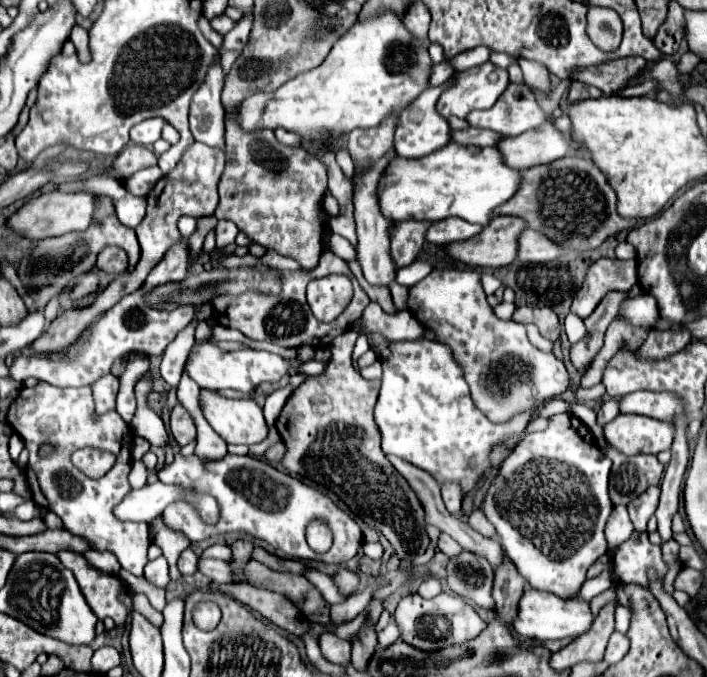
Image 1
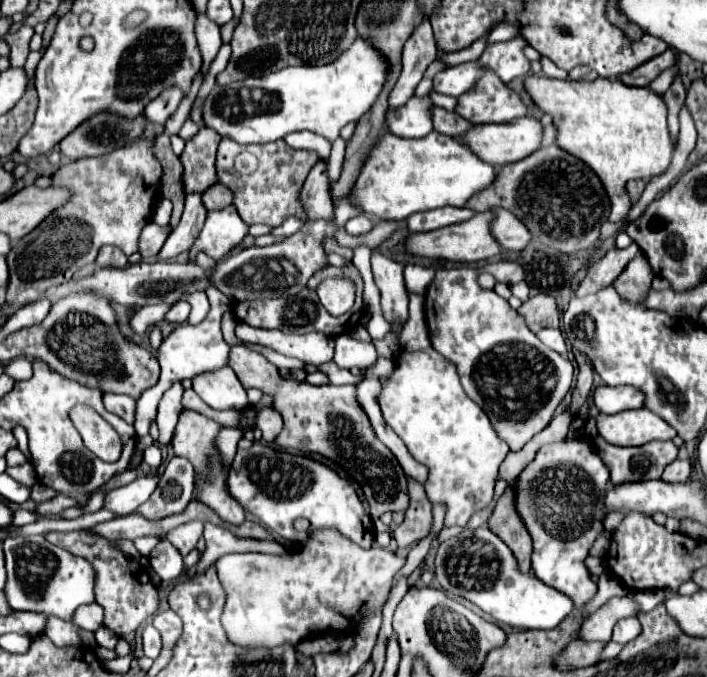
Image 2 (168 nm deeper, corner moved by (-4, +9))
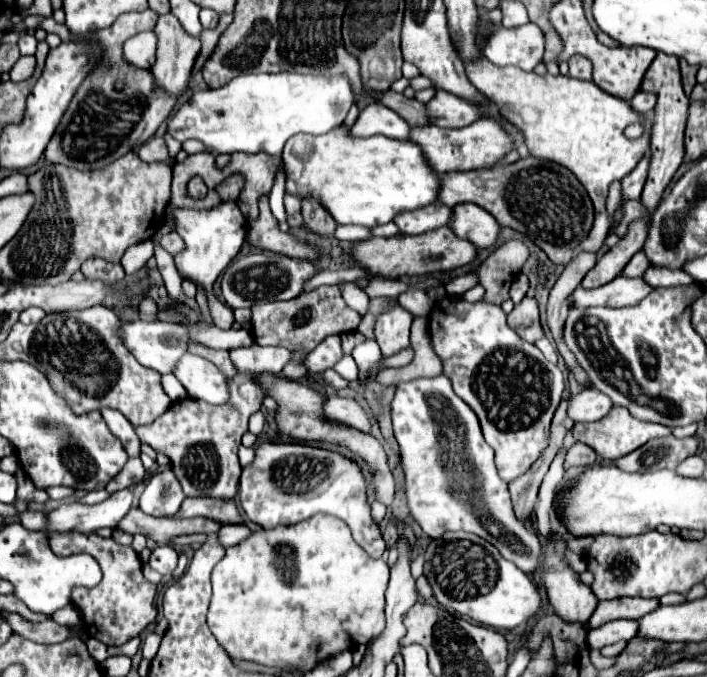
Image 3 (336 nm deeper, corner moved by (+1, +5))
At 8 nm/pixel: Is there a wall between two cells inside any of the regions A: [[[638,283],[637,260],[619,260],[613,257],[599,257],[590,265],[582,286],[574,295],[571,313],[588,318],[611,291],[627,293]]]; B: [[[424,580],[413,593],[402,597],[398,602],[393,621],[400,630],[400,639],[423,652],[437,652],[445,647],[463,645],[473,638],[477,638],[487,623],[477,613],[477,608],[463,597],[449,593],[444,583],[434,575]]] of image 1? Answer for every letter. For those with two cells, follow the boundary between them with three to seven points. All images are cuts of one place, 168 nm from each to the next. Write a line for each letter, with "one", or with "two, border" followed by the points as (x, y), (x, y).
A: one
B: two, border (444, 589), (426, 599), (413, 591)

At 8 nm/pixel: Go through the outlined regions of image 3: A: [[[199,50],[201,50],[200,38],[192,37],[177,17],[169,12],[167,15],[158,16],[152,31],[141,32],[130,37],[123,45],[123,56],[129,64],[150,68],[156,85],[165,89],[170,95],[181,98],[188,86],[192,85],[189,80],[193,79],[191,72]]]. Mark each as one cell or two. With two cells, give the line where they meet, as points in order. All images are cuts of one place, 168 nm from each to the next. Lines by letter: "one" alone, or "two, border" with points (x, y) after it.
A: two, border (153, 30), (156, 38), (155, 59), (149, 67)

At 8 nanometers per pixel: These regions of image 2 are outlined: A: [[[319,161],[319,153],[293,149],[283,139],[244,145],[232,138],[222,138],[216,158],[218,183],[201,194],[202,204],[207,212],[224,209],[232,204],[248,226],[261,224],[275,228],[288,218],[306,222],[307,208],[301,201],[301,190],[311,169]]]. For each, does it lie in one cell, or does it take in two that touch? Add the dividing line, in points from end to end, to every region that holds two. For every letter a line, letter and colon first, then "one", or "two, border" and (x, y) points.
A: two, border (218, 182), (223, 184), (231, 193), (231, 203)

